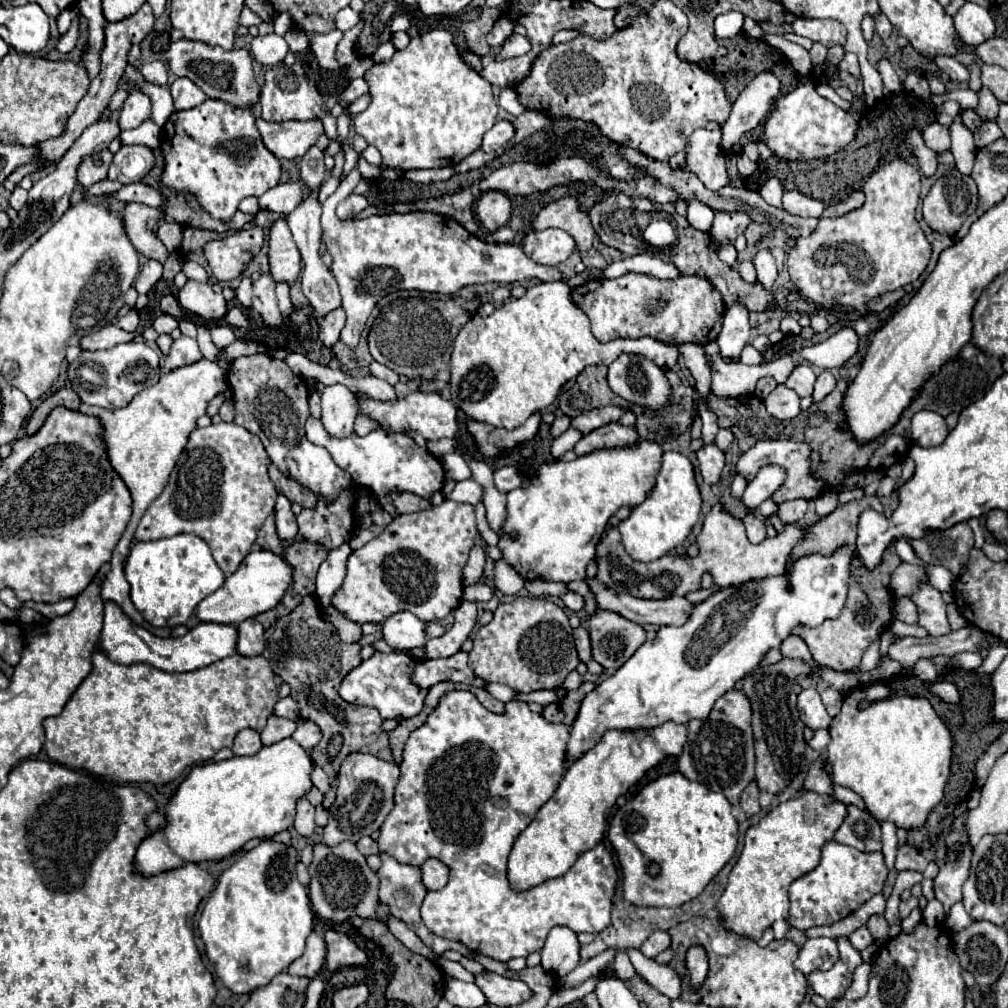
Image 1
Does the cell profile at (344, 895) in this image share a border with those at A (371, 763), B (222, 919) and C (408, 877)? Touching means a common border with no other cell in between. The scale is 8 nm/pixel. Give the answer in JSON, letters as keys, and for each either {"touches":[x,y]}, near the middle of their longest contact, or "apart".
{"A":{"touches":[338,843]},"B":{"touches":[310,902]},"C":{"touches":[378,889]}}

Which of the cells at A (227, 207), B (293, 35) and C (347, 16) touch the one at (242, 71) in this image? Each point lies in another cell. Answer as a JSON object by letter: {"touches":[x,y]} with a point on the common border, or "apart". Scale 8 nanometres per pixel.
{"A":{"touches":[230,103]},"B":"apart","C":"apart"}

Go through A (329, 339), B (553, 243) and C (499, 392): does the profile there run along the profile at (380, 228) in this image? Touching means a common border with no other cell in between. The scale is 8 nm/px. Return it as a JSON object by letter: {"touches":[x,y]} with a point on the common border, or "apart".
{"A":{"touches":[344,323]},"B":{"touches":[531,258]},"C":{"touches":[546,281]}}

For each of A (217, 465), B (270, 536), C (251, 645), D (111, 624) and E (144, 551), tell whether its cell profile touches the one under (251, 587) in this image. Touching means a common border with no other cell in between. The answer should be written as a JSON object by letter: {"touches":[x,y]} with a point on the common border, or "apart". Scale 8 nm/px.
{"A":{"touches":[240,562]},"B":{"touches":[270,551]},"C":{"touches":[245,620]},"D":{"touches":[216,622]},"E":{"touches":[208,594]}}

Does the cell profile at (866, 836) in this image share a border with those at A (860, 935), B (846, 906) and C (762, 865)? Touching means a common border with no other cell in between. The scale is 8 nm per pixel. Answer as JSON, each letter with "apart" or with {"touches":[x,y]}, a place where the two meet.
{"A":"apart","B":{"touches":[856,848]},"C":{"touches":[842,821]}}

